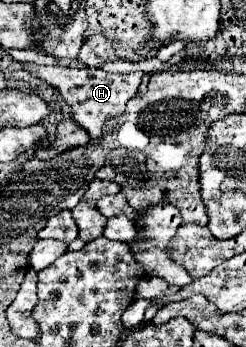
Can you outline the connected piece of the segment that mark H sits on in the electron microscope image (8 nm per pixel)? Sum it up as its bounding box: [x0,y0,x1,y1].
[23,63,143,139]

